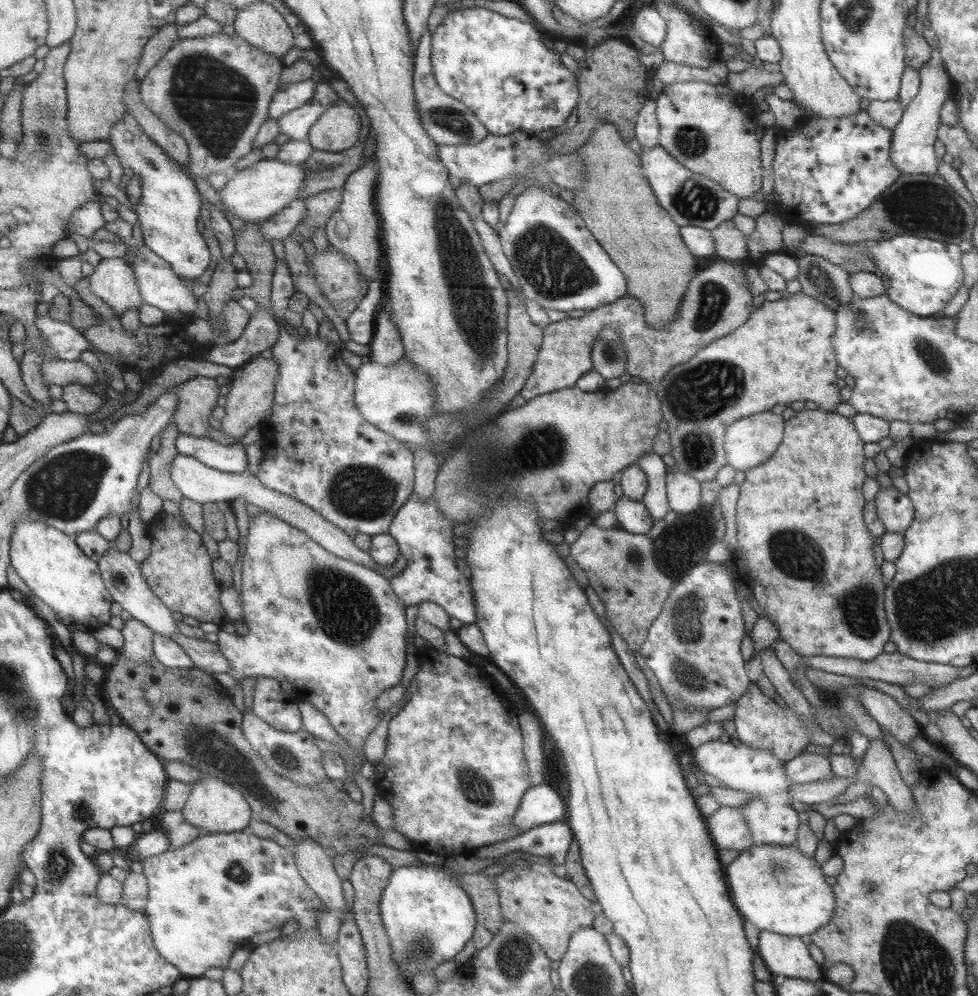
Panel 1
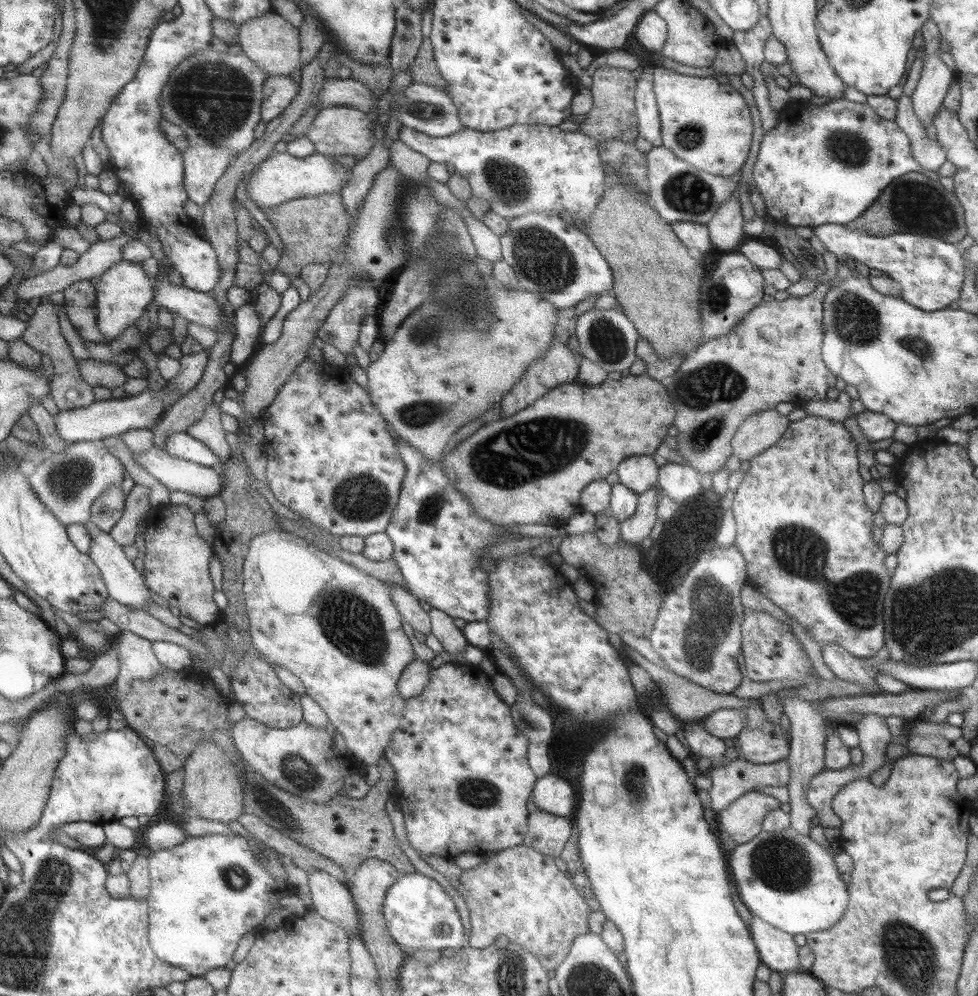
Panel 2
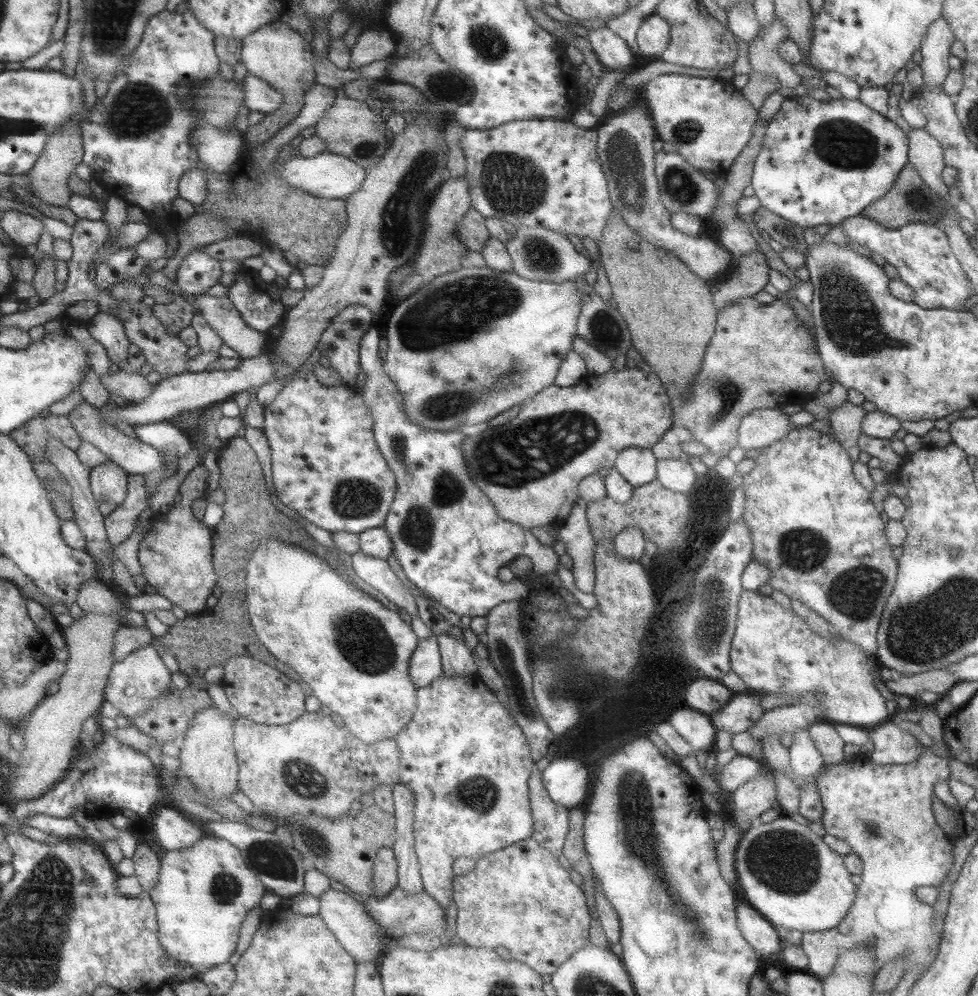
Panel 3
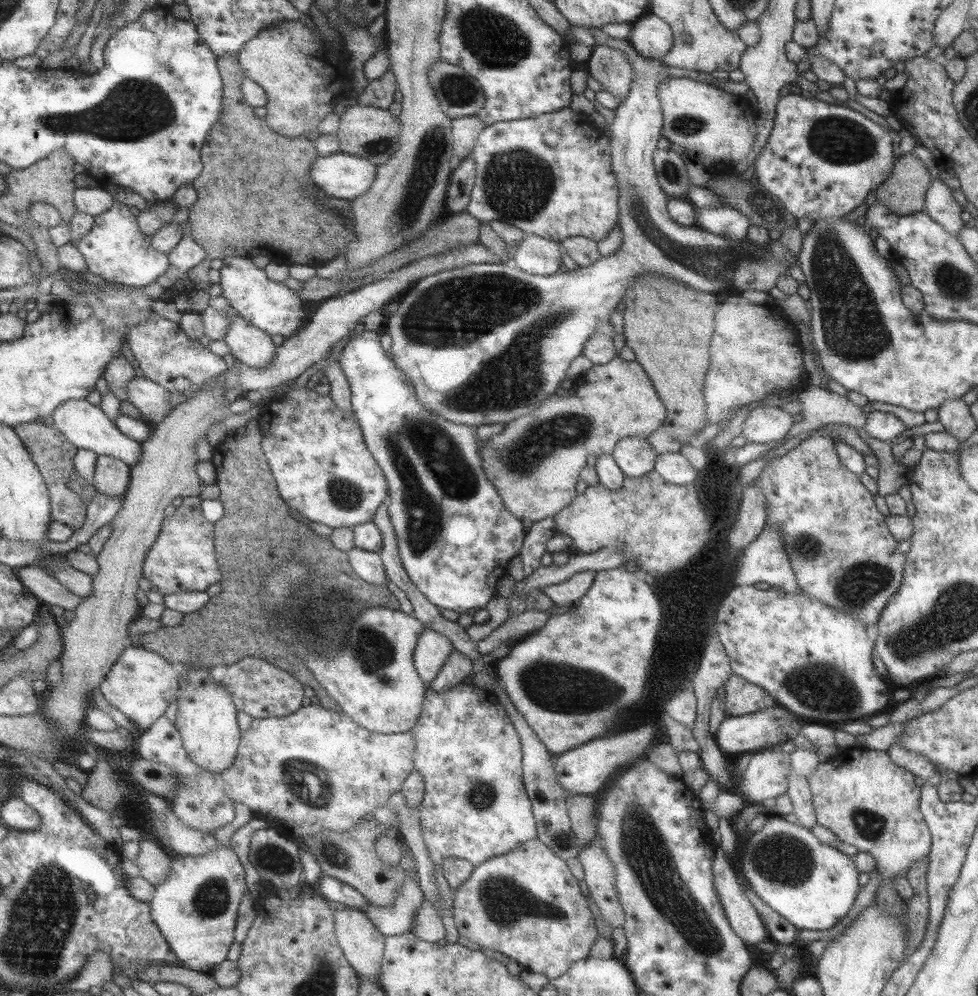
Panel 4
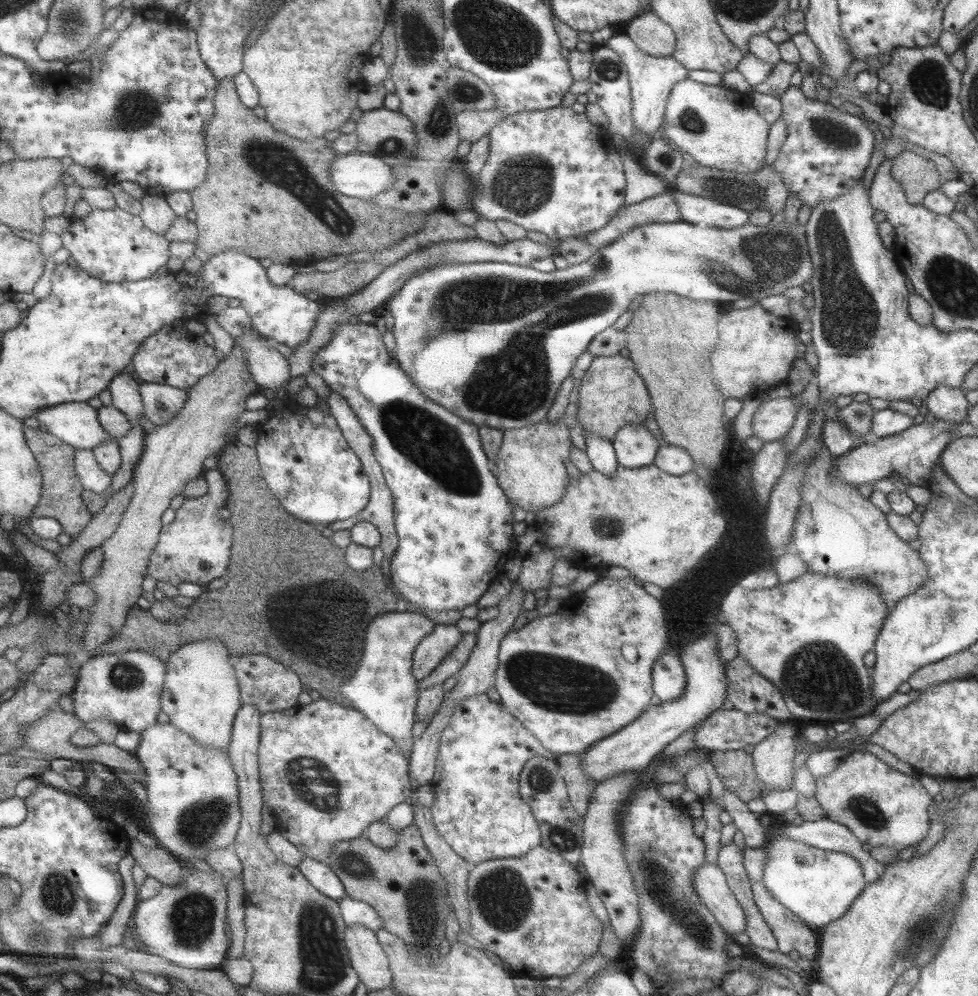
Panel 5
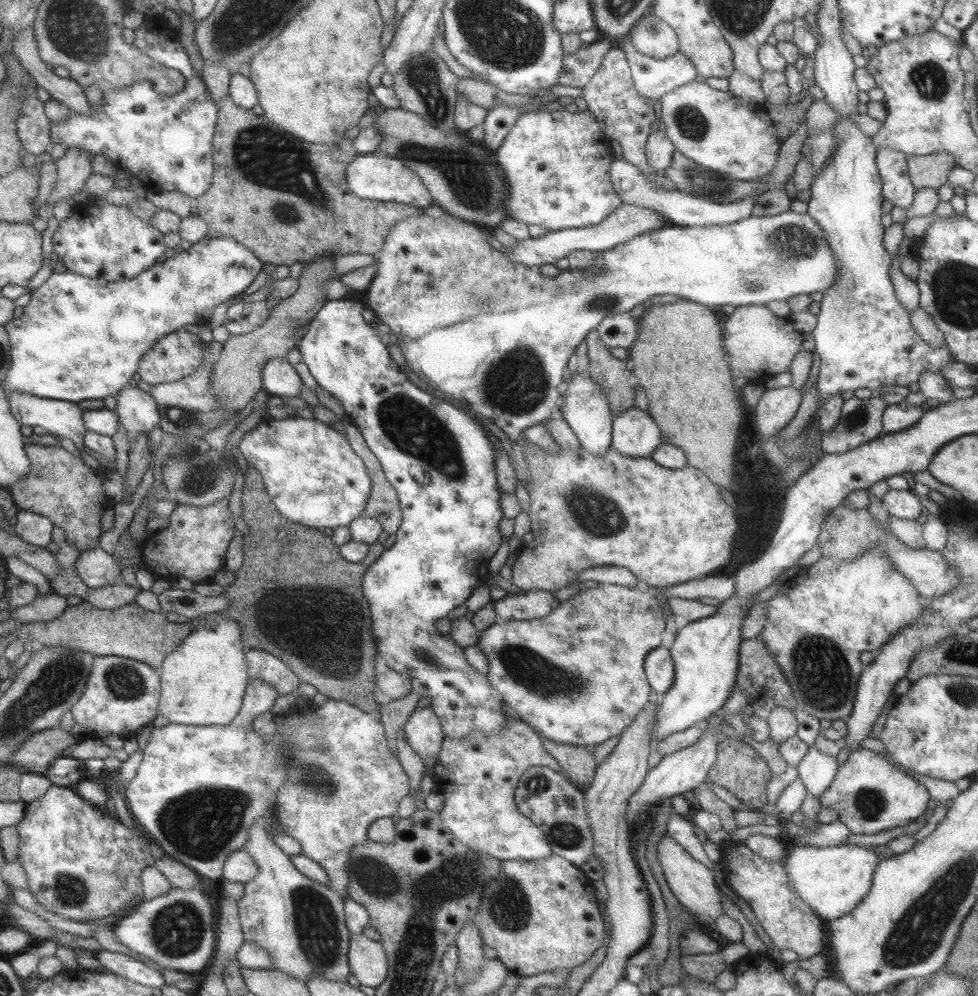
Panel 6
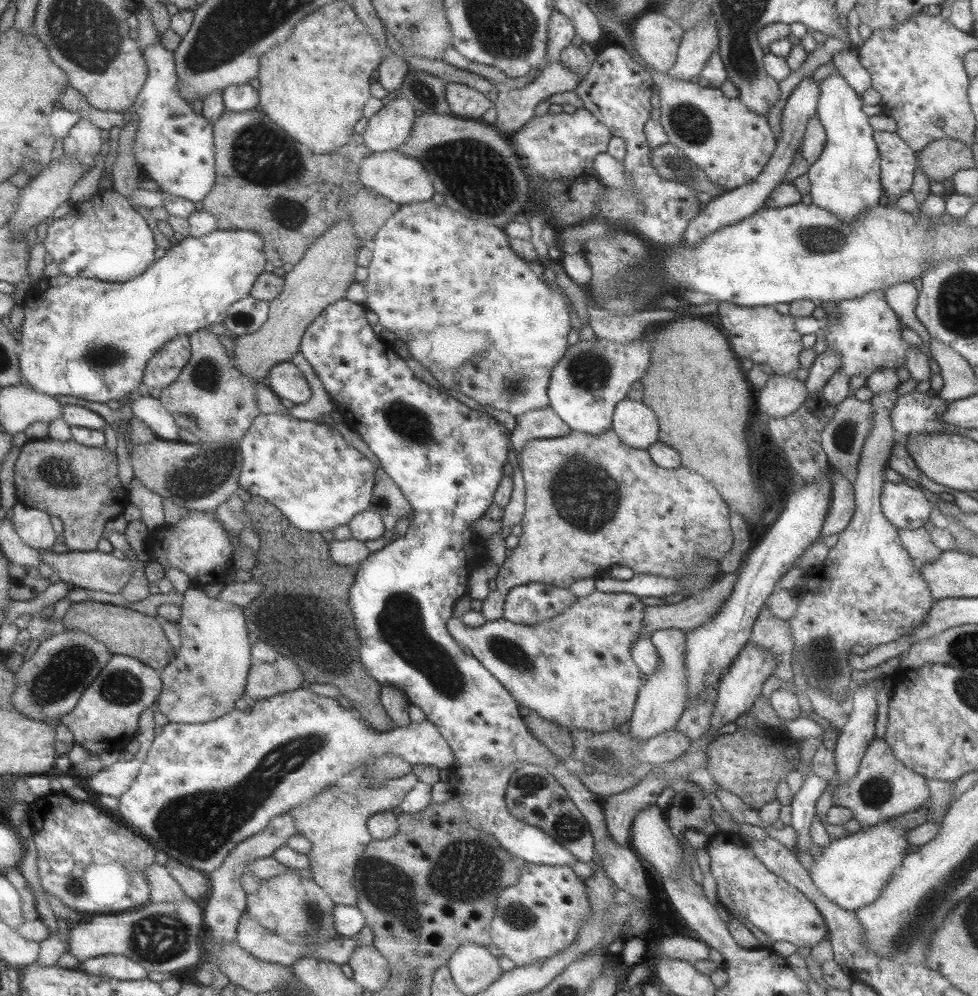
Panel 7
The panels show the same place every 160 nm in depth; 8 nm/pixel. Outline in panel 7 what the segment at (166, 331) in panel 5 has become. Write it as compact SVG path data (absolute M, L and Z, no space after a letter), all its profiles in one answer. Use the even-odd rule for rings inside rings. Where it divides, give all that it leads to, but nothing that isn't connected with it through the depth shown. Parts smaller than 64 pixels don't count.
M175 337L159 348L149 361L142 376L142 385L147 389L161 390L178 377L181 367L190 355L189 338Z

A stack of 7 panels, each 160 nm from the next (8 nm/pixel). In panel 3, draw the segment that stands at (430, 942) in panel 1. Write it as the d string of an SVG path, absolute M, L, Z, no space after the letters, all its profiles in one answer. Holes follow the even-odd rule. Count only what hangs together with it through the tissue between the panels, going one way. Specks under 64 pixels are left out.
M395 887L389 894L380 897L369 895L368 898L365 898L362 907L371 918L376 919L380 926L391 925L392 927L399 929L402 932L400 937L409 934L410 932L429 933L433 936L438 936L442 943L453 937L447 936L445 932L445 910L442 910L442 908L440 908L440 906L425 892L417 893L415 895L405 895L401 889Z

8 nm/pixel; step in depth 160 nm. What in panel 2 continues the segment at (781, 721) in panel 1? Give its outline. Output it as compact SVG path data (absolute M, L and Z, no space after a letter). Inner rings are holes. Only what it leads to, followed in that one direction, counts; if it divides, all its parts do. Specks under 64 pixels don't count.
M756 700L741 708L746 718L744 729L735 738L740 757L754 764L769 764L787 758L789 739L778 724L771 724Z

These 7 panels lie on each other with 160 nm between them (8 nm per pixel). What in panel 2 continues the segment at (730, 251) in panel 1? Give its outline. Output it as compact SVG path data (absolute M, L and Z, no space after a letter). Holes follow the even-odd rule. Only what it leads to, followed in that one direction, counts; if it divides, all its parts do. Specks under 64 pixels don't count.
M737 188L715 209L713 216L706 222L708 237L715 249L725 253L736 250L736 246L745 240L748 235L743 233L741 226L744 221L741 217L741 206L737 201Z

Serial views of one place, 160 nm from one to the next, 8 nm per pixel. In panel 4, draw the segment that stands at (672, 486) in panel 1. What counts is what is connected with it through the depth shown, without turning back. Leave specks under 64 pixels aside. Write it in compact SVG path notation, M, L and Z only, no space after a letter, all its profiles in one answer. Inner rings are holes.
M665 452L656 455L654 469L663 480L676 485L686 485L697 479L696 471L679 452Z

